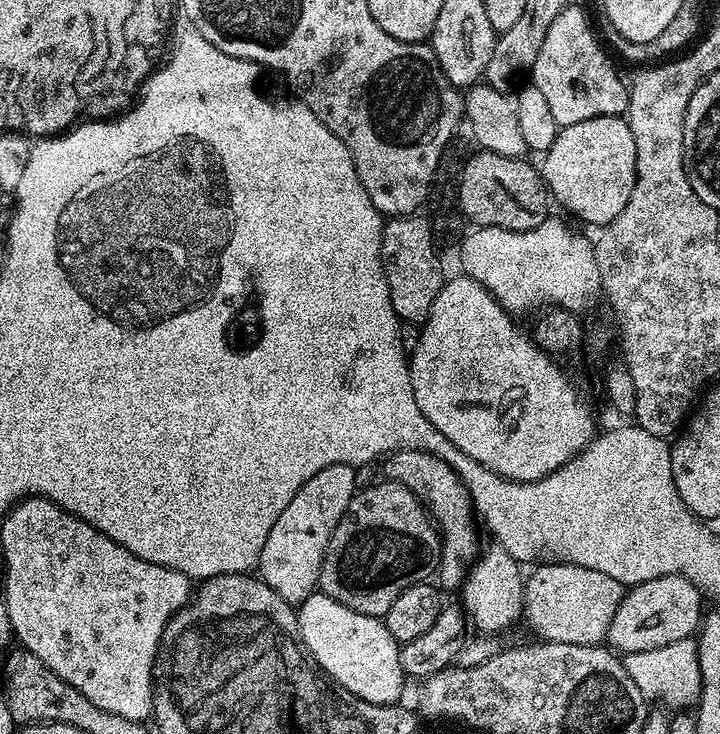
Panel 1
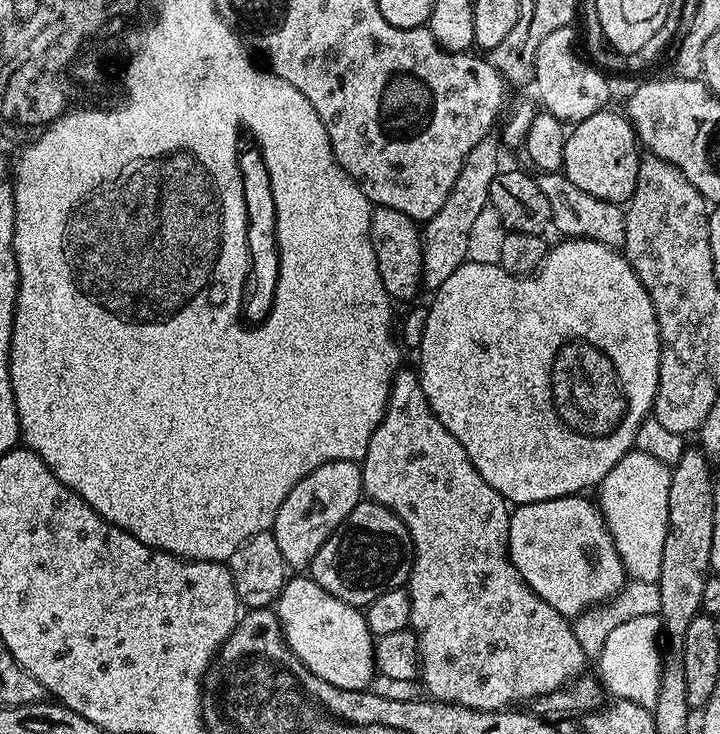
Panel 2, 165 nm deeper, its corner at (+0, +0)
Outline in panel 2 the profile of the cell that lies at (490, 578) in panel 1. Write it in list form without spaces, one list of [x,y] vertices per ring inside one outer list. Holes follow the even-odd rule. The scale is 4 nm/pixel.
[[[401,370],[392,379],[392,389],[384,417],[370,438],[370,446],[360,464],[360,473],[364,483],[364,496],[376,504],[386,506],[394,514],[398,514],[406,530],[410,530],[410,538],[414,546],[412,573],[406,585],[410,598],[410,627],[416,634],[420,651],[419,679],[422,681],[423,691],[432,700],[440,700],[443,704],[461,704],[483,712],[499,712],[511,709],[513,706],[523,705],[520,704],[523,700],[537,699],[536,701],[539,701],[551,692],[559,692],[561,688],[573,683],[585,671],[586,657],[582,646],[579,645],[578,638],[575,637],[575,630],[569,617],[558,614],[558,610],[554,610],[550,602],[538,598],[538,594],[530,590],[530,586],[522,578],[522,574],[518,574],[518,570],[508,557],[508,518],[510,515],[508,501],[502,494],[498,494],[498,490],[494,490],[494,486],[490,486],[490,482],[486,482],[486,478],[482,478],[482,474],[478,474],[474,462],[470,462],[466,450],[462,450],[462,442],[458,442],[458,438],[454,438],[454,434],[450,434],[450,430],[446,430],[446,426],[438,422],[434,410],[430,410],[430,402],[426,402],[426,394],[422,390],[419,375],[415,371]]]

